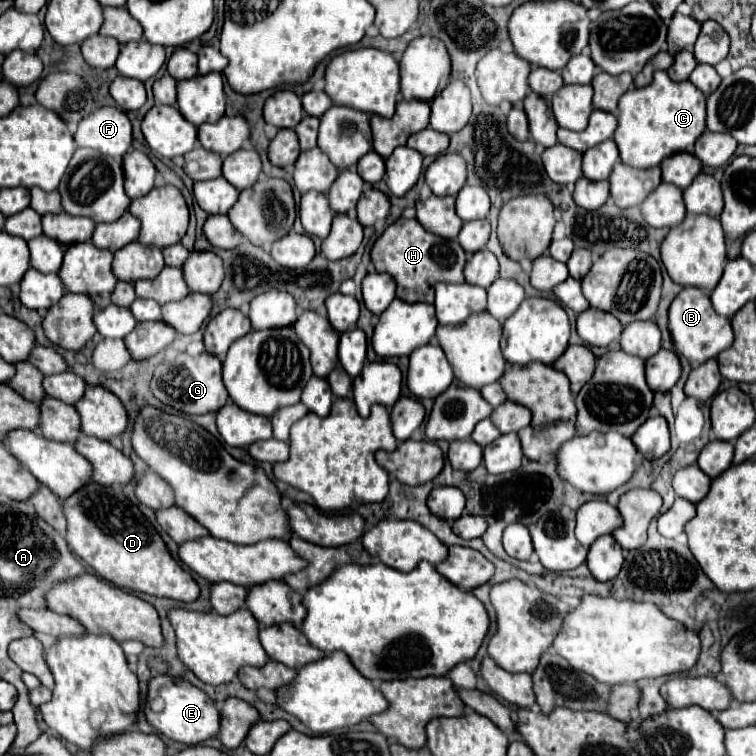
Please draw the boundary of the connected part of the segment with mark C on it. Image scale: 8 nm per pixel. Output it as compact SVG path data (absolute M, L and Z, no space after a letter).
M663 70L653 74L653 82L645 88L627 90L619 100L619 126L615 130L615 142L621 154L623 164L633 168L653 168L659 166L663 158L677 154L677 152L693 152L695 140L705 130L705 96L699 92L689 80L687 82L673 82Z

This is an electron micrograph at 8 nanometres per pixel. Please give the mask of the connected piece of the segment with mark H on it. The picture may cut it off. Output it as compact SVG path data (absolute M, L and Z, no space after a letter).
M399 218L393 222L375 242L371 250L371 260L377 272L387 272L397 282L397 296L405 302L427 302L433 304L433 286L437 282L461 284L465 252L457 240L447 240L427 232L417 220Z

